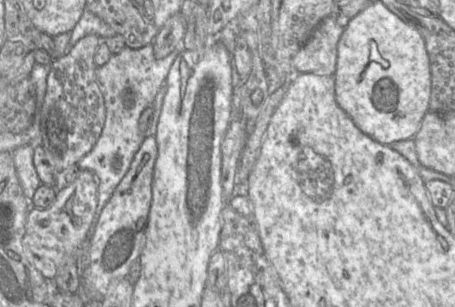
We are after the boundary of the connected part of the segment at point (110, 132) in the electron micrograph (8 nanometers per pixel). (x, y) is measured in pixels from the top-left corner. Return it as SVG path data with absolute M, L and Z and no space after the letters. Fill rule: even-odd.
M152 44L140 49L132 49L126 46L120 53L112 54L105 65L97 66L96 77L105 103L105 122L95 145L77 164L81 170L91 171L98 182L98 203L89 235L95 231L104 206L127 173L145 138L139 128L139 119L142 112L154 103L158 91L166 84L173 62L183 50L185 49L182 47L177 48L165 58L156 59ZM114 159L120 160L121 166L119 169L114 168Z

